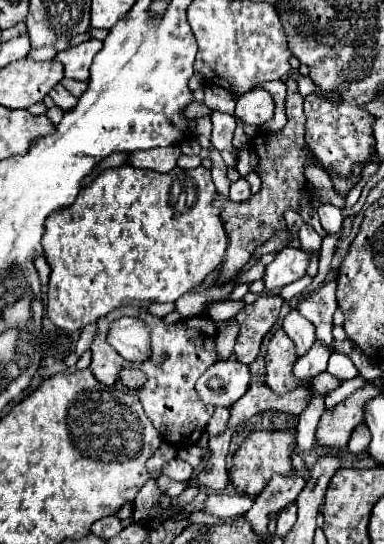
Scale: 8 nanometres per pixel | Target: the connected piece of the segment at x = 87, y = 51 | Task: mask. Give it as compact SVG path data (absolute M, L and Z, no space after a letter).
M89 39L77 47L71 47L67 51L59 51L55 55L55 61L63 63L65 77L77 79L77 81L87 81L93 57L101 51L101 47L103 47L103 41Z

